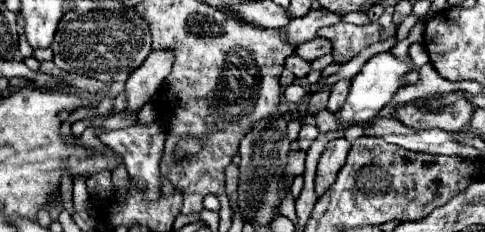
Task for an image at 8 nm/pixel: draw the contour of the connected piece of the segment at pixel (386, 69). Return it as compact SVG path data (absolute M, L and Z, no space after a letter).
M380 52L376 56L372 56L364 68L358 72L358 76L352 80L350 86L350 94L342 106L342 110L338 110L334 116L340 124L356 124L356 120L372 120L396 94L396 90L402 84L402 74L410 72L414 66L406 66L402 62L398 62L390 52Z

